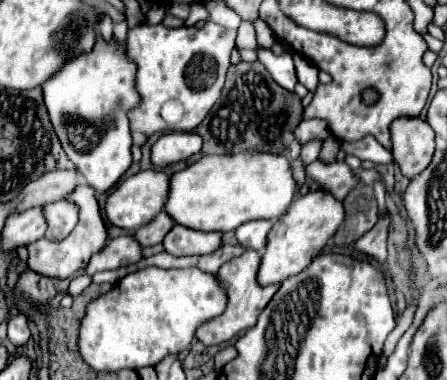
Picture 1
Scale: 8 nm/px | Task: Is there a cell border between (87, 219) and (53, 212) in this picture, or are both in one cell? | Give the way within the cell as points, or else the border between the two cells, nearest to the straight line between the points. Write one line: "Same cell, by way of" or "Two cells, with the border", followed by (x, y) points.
Two cells, with the border (43, 239), (48, 239), (49, 241), (63, 240), (76, 227), (77, 206), (73, 205), (73, 202), (64, 200)

